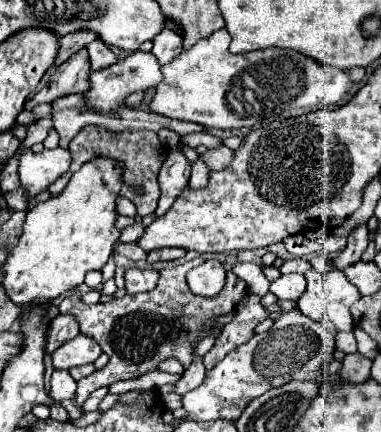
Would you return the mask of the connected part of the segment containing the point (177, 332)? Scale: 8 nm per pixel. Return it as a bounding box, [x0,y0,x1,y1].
[58,260,248,404]

